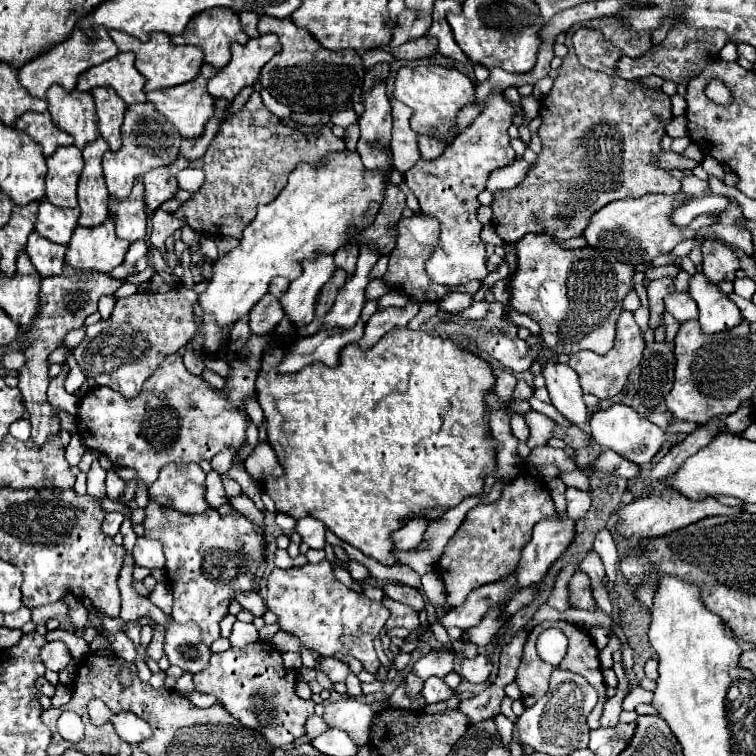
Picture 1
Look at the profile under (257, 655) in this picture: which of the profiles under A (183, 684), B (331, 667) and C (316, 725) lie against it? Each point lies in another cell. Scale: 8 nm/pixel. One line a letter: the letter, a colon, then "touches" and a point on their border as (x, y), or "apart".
A: touches (193, 682)
B: apart
C: touches (304, 724)

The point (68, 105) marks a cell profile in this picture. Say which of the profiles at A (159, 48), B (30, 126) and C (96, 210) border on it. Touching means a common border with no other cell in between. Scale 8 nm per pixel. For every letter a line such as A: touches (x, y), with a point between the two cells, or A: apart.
A: apart
B: touches (60, 128)
C: touches (91, 141)

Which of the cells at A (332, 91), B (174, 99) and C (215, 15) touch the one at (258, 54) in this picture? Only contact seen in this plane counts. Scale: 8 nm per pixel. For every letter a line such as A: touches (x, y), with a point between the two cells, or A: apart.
A: touches (275, 55)
B: touches (208, 90)
C: touches (230, 50)

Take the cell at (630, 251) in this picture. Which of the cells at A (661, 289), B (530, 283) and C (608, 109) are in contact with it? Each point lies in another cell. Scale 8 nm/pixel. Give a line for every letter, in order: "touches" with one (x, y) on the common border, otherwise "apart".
A: apart
B: touches (610, 256)
C: touches (626, 197)

